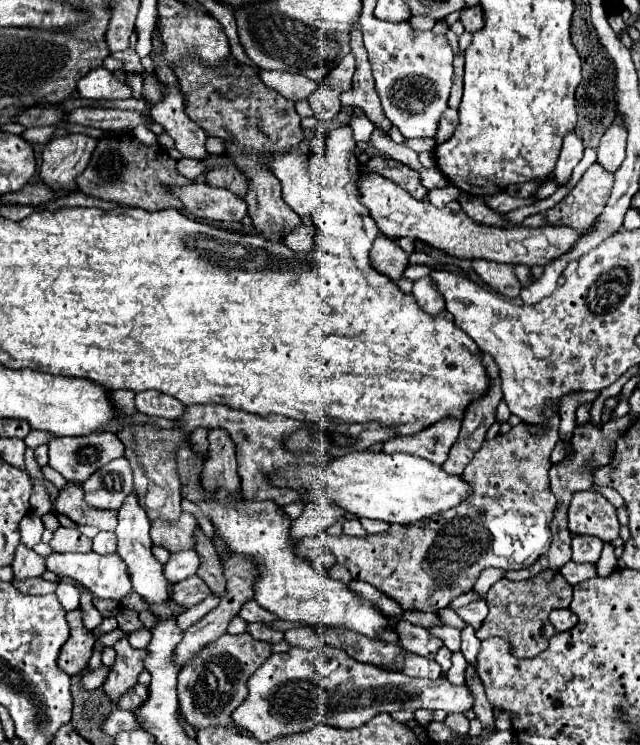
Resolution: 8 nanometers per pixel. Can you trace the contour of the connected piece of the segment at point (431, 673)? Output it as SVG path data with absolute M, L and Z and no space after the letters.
M407 652L403 672L414 678L436 680L440 677L441 668L435 660Z

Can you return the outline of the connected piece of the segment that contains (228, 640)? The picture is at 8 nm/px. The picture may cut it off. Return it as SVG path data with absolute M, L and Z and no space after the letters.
M248 632L232 636L224 634L212 644L206 644L188 664L184 664L178 676L178 700L180 712L184 720L194 728L208 728L208 726L236 726L232 720L232 712L246 700L248 696L248 678L254 670L268 660L272 654L270 644L254 640Z

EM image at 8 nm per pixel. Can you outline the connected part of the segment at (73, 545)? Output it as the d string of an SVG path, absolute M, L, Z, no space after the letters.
M58 528L54 538L50 540L50 548L54 552L90 552L92 540L80 534L76 528Z

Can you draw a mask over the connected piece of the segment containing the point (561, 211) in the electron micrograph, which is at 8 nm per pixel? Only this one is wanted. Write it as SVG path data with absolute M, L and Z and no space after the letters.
M594 162L580 178L580 182L574 186L574 190L560 202L556 204L552 210L544 212L544 214L534 214L528 216L522 224L530 226L530 228L540 228L540 226L556 226L556 224L564 224L564 226L572 226L572 228L588 228L604 210L608 198L610 198L610 190L614 184L614 176L610 176L598 162Z

